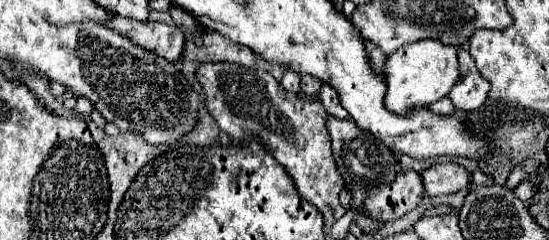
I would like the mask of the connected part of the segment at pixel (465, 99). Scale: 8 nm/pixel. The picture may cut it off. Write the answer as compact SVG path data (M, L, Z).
M462 47L458 49L458 59L460 59L462 77L452 87L450 99L452 99L454 107L460 111L474 111L486 101L488 91L490 91L490 83L478 73L474 59Z

